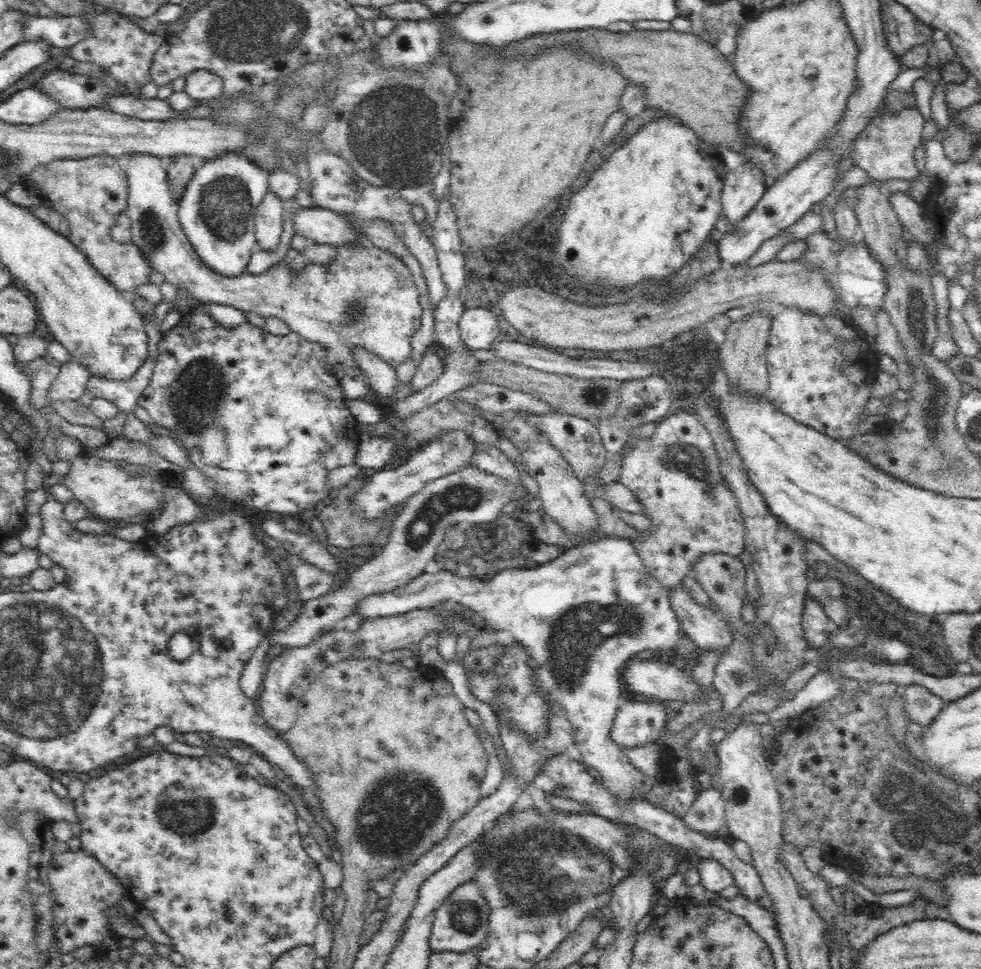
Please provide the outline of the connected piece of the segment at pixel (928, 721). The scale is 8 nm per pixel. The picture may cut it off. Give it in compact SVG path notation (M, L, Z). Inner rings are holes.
M910 685L906 686L904 691L906 710L911 722L920 724L924 730L932 728L933 722L944 712L948 704L924 686Z

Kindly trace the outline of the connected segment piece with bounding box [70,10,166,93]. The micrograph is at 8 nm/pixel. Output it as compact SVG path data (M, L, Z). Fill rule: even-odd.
M111 10L110 13L106 13L105 15L100 13L98 16L86 16L86 17L95 17L95 33L87 41L81 42L80 44L77 44L74 48L71 49L70 54L72 54L72 57L74 59L77 59L78 61L84 62L89 61L91 63L95 63L96 65L99 65L99 67L102 67L104 70L109 71L110 76L112 76L114 79L117 79L118 81L121 81L124 84L124 86L121 88L120 93L138 93L142 86L144 86L148 82L151 82L149 72L151 66L150 64L152 62L154 53L160 48L160 46L162 46L162 44L164 44L166 36L144 32L142 28L131 22L126 16L120 14L119 12L112 13Z

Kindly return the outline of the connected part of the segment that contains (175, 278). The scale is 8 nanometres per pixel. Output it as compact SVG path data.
M126 152L122 155L128 158L126 173L129 199L125 213L131 220L132 241L152 259L154 267L166 277L167 285L174 283L180 288L187 288L193 299L200 304L231 305L244 311L255 311L262 317L275 315L287 323L290 330L312 342L320 343L333 359L342 363L355 364L350 363L348 346L365 346L393 367L406 361L413 361L414 347L411 339L412 334L420 327L423 308L411 273L392 254L378 247L368 246L365 252L338 248L338 260L332 263L332 266L317 266L312 263L310 270L306 270L305 276L294 282L280 269L274 270L273 273L258 275L247 272L237 276L222 275L202 261L182 230L177 215L178 203L172 199L173 189L167 177L168 161L144 152Z

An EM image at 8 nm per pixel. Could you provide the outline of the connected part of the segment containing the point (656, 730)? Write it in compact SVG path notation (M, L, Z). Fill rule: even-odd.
M639 698L622 702L608 732L608 742L622 748L644 748L660 739L668 720L662 702Z

